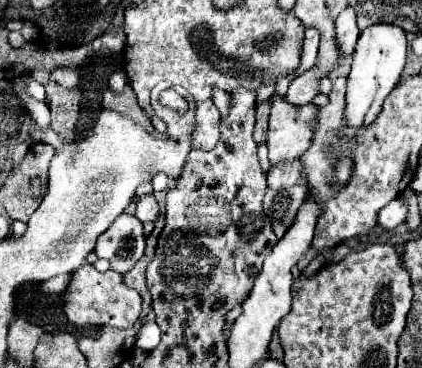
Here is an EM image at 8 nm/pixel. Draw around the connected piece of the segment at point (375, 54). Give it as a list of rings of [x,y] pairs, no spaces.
[[[388,23],[372,25],[360,33],[352,71],[348,75],[348,87],[346,87],[346,107],[344,107],[344,127],[338,131],[338,139],[356,141],[356,129],[370,125],[380,109],[388,93],[396,87],[396,81],[402,75],[406,61],[406,33],[404,29]]]

